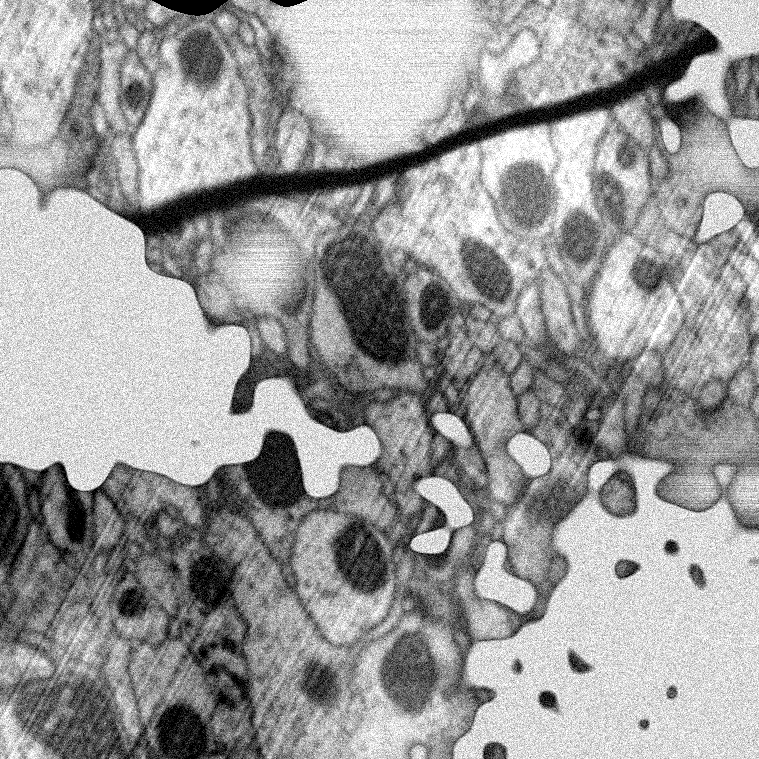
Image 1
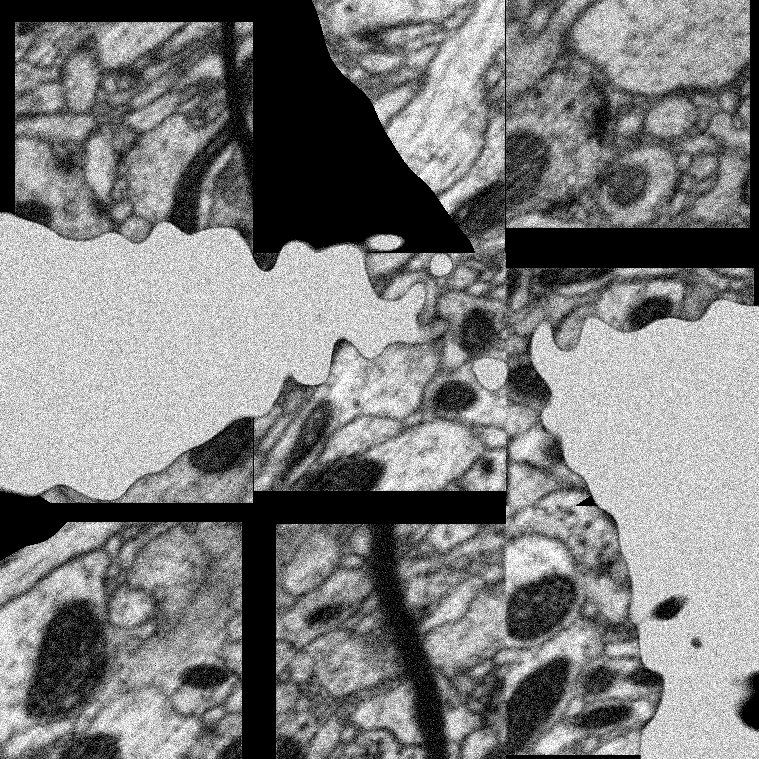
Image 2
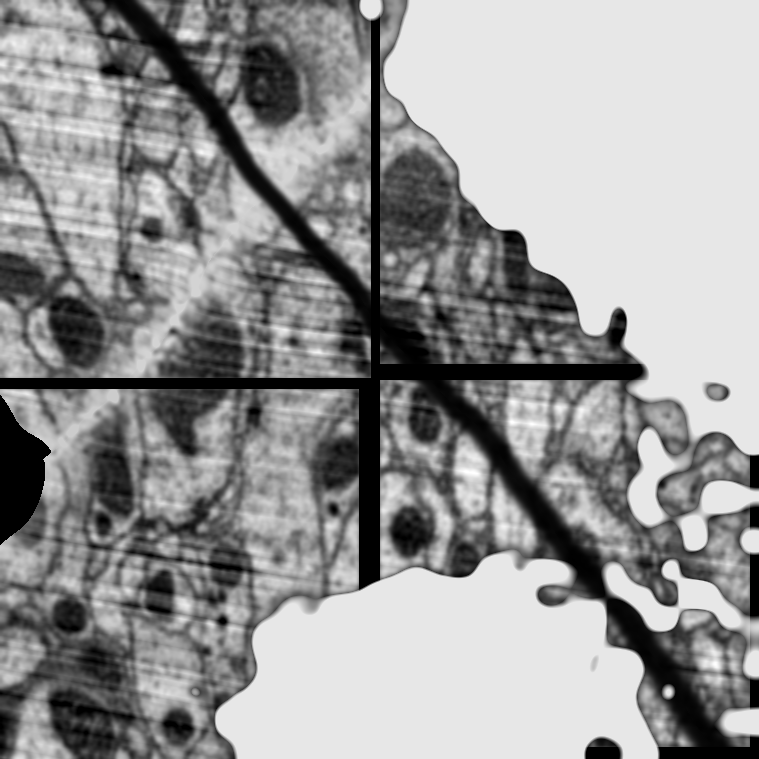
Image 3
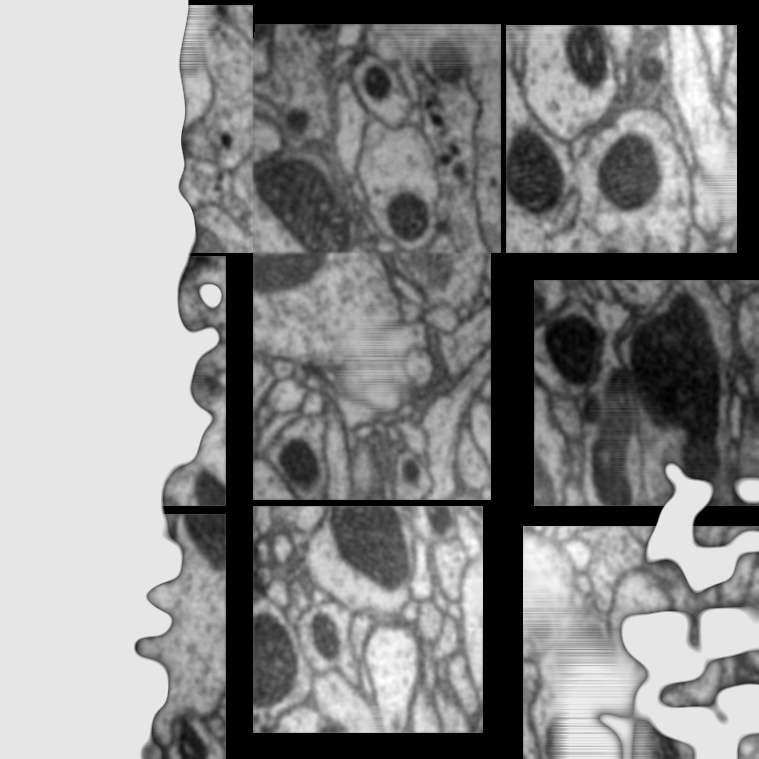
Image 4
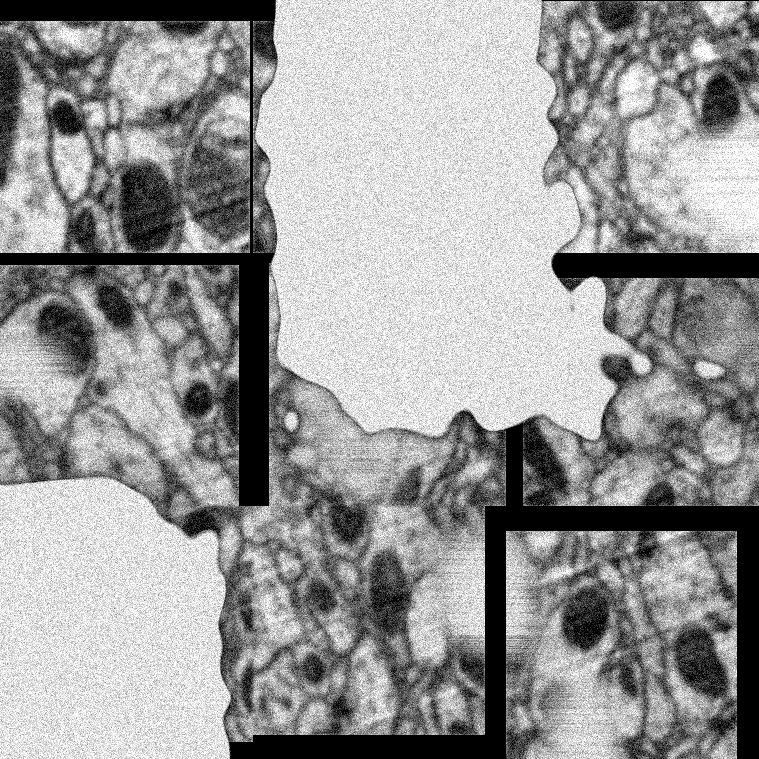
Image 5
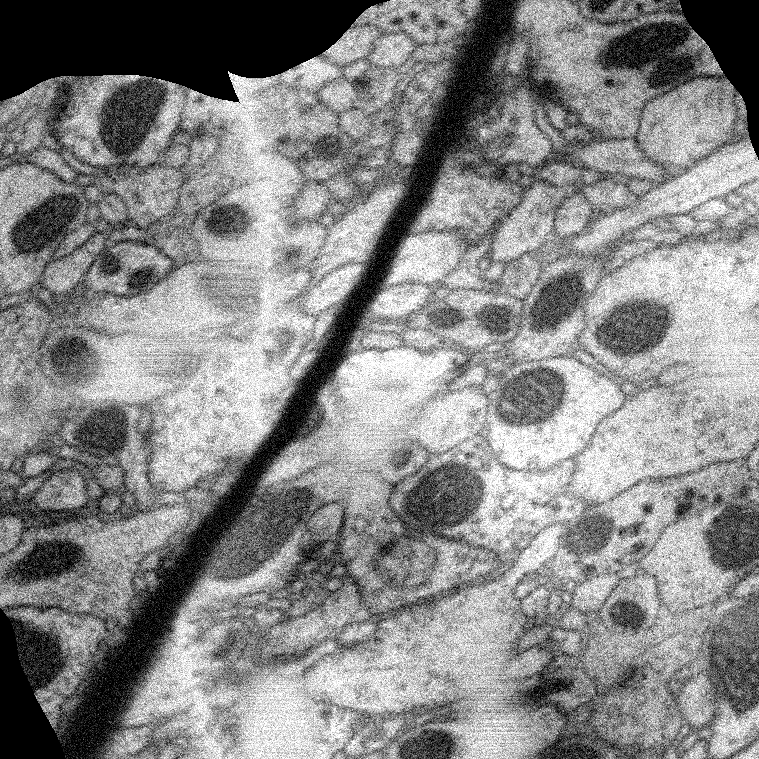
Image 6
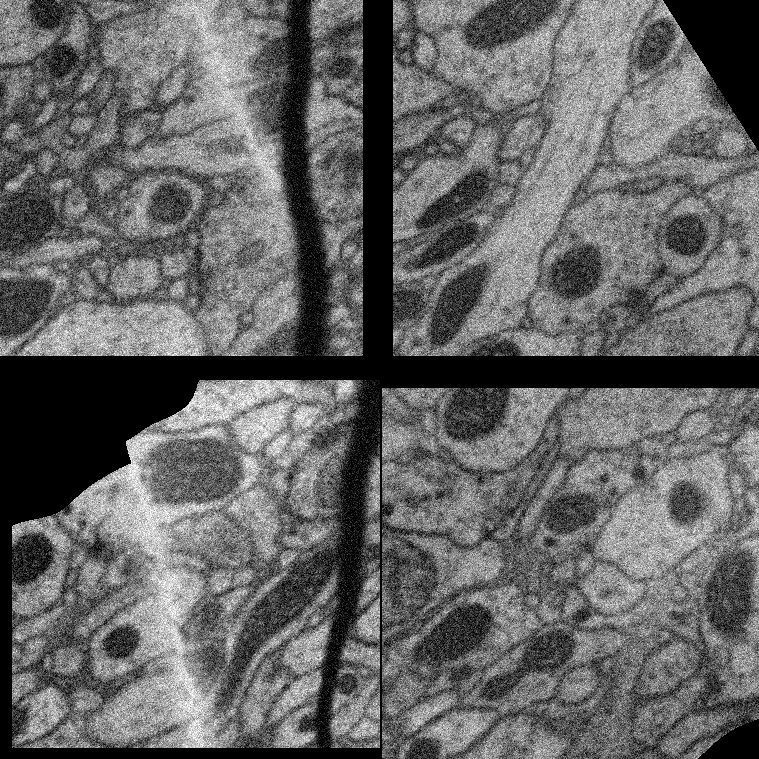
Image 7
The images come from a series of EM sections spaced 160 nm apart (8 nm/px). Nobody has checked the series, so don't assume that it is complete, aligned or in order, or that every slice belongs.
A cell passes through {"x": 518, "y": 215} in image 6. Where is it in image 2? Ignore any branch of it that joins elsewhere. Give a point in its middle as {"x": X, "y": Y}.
{"x": 80, "y": 75}

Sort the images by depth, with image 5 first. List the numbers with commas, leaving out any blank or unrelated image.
5, 7, 2, 6, 1, 4, 3

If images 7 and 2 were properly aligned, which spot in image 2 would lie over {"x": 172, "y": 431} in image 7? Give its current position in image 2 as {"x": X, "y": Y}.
{"x": 577, "y": 495}

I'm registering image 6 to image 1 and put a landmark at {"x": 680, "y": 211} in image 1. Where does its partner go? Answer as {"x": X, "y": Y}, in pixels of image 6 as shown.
{"x": 161, "y": 199}

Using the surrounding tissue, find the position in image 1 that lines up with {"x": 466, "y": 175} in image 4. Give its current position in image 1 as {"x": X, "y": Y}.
{"x": 237, "y": 692}

